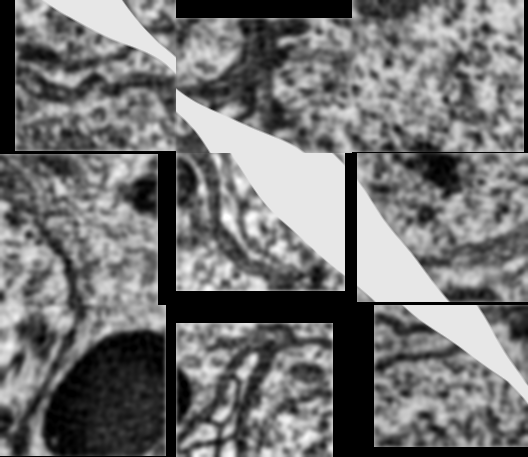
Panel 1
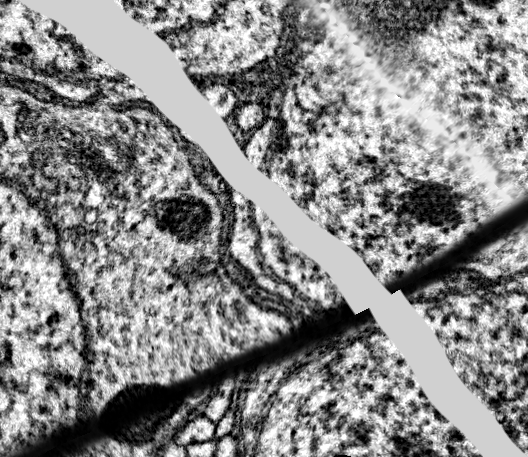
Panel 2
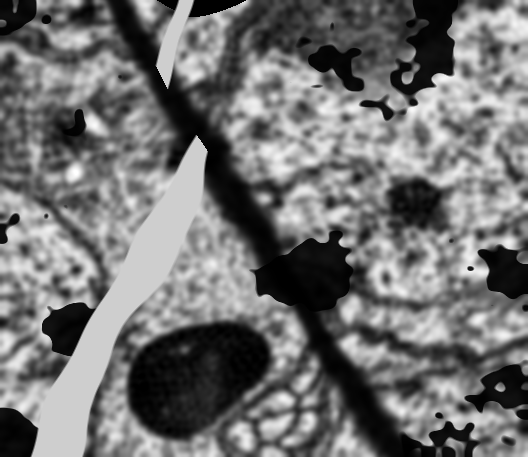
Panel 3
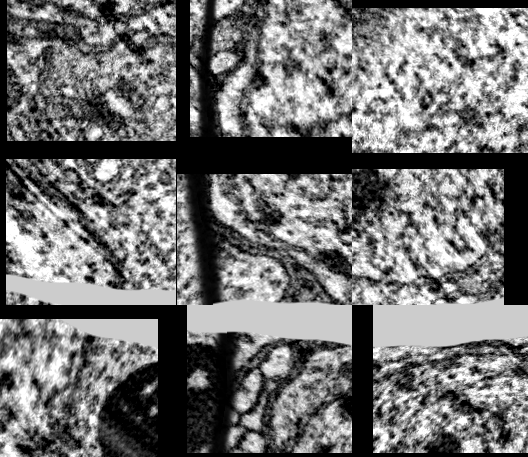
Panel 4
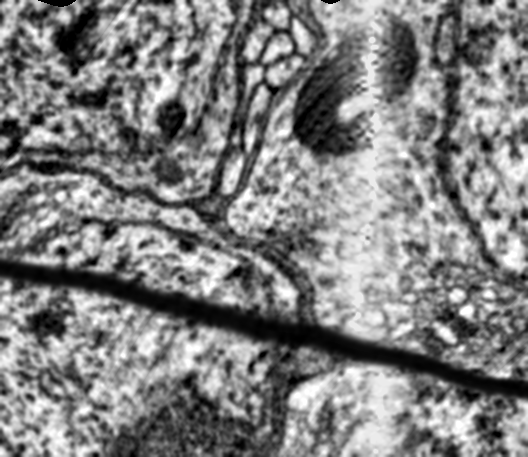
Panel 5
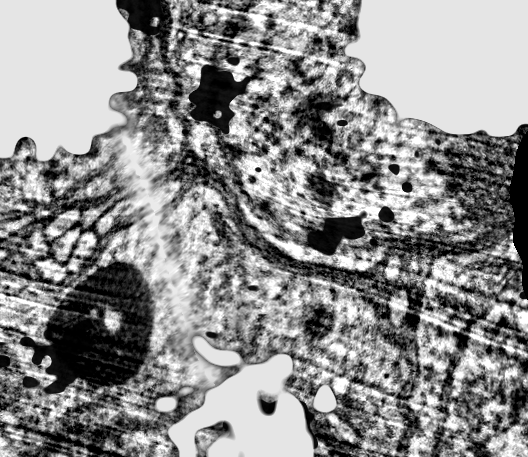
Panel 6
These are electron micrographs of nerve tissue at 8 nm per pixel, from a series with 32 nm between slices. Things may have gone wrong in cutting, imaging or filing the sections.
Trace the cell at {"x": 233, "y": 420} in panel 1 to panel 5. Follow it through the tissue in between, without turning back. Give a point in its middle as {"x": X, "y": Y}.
{"x": 250, "y": 74}

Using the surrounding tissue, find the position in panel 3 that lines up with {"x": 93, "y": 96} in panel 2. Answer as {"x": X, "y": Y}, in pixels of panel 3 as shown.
{"x": 97, "y": 43}

